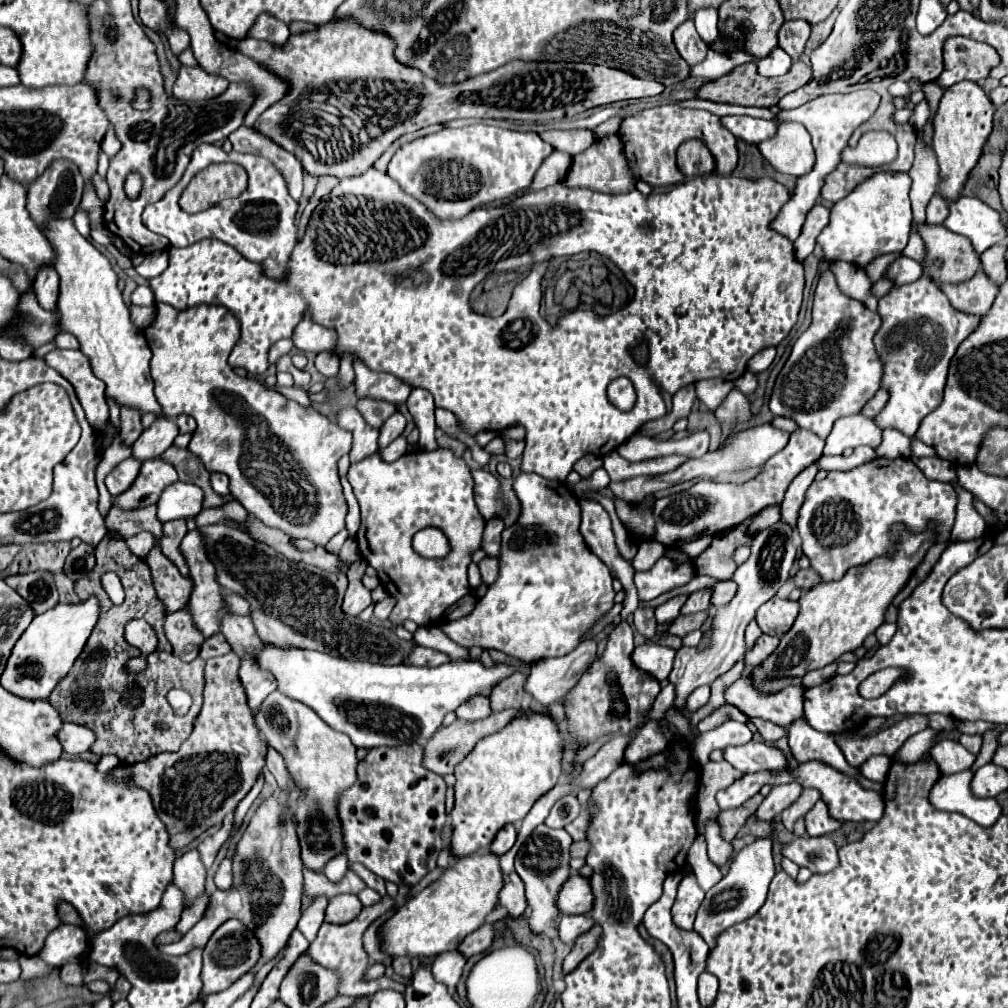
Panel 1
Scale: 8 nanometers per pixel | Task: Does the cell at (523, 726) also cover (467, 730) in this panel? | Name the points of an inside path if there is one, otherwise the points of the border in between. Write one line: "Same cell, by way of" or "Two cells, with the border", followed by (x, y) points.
Two cells, with the border (465, 758), (474, 750), (478, 741), (505, 729), (505, 726), (510, 721), (521, 716), (530, 716), (537, 712), (547, 713), (547, 716), (549, 716)

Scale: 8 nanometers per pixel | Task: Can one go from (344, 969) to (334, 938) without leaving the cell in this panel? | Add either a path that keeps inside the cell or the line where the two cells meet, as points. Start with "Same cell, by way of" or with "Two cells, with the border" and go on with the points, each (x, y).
Same cell, by way of (346, 962)

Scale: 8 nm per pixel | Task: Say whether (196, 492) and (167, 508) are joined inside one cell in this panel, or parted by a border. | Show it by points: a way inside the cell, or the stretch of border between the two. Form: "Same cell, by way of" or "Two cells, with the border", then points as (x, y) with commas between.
Same cell, by way of (180, 495)

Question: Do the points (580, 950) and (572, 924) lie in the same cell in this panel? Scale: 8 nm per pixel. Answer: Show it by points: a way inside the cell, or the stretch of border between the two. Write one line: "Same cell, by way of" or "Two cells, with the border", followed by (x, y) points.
Two cells, with the border (572, 946), (574, 946), (576, 939), (580, 935), (582, 935), (582, 933), (587, 933), (595, 924)

